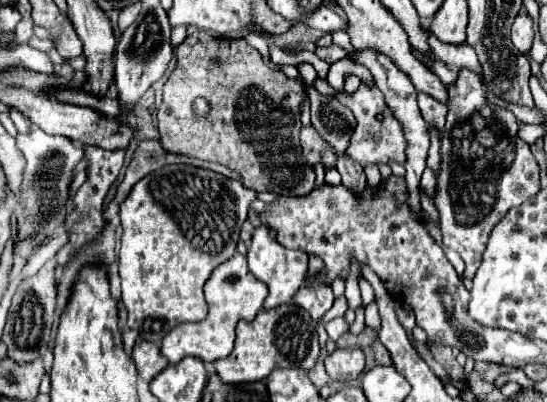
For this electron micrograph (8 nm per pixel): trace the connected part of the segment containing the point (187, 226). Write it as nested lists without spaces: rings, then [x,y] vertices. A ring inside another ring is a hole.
[[[185,164],[155,170],[133,186],[131,194],[121,204],[123,240],[119,250],[121,300],[129,312],[129,328],[137,330],[141,338],[161,344],[167,332],[171,332],[175,326],[183,322],[199,322],[207,316],[203,286],[213,268],[235,254],[239,230],[249,212],[249,204],[255,198],[257,194],[245,188],[239,180],[229,180],[221,174]]]

